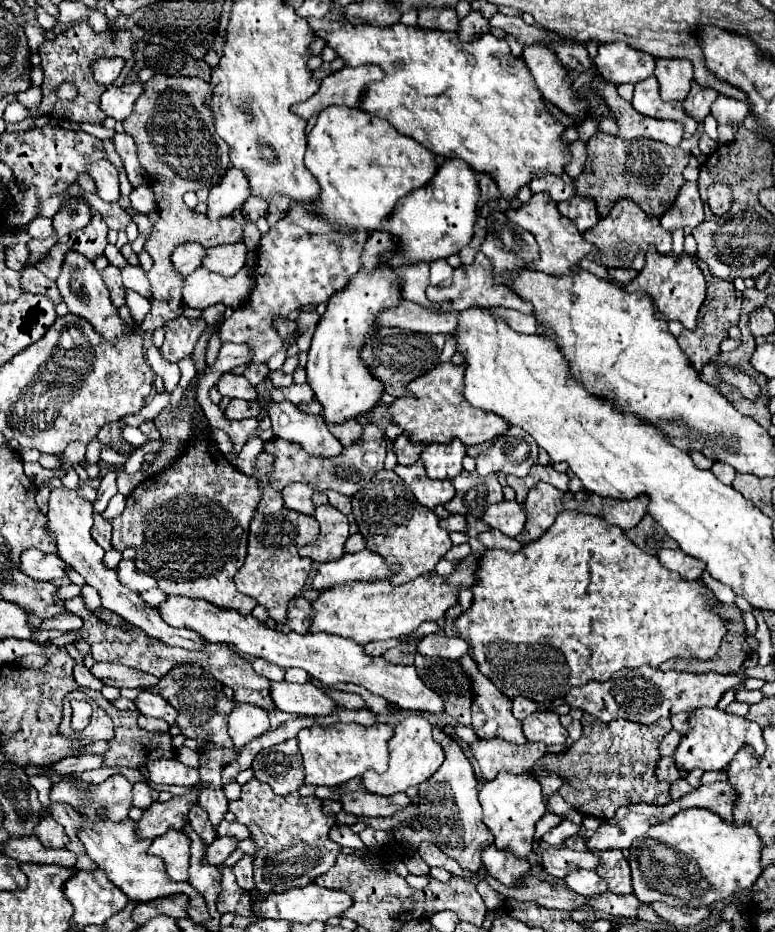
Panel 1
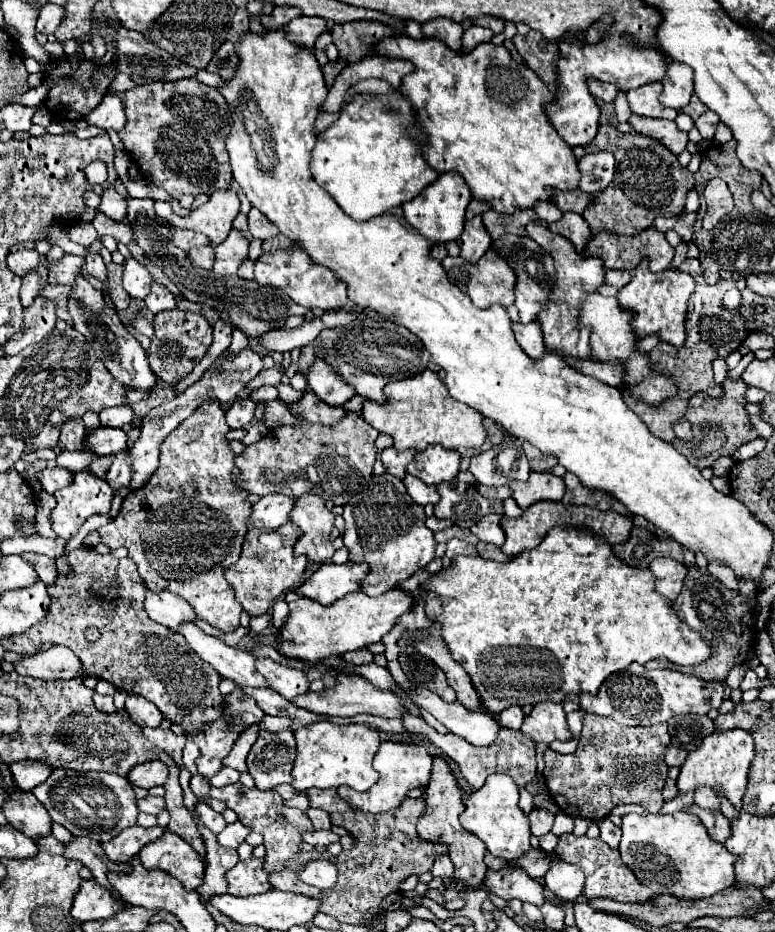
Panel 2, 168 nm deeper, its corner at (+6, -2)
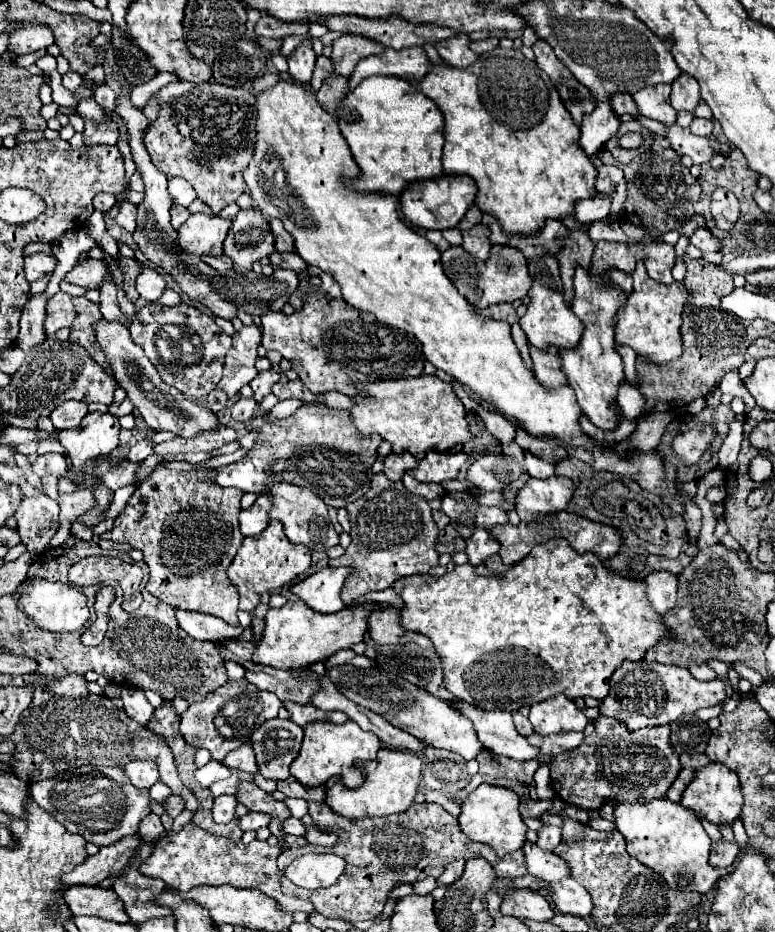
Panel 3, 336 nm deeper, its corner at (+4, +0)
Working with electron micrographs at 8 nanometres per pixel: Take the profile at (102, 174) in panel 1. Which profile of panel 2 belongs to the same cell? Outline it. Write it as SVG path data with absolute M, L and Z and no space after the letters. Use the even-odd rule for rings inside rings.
M113 187L105 189L101 199L103 201L101 201L99 211L103 211L113 221L125 221L127 219L127 203L125 203L125 199Z

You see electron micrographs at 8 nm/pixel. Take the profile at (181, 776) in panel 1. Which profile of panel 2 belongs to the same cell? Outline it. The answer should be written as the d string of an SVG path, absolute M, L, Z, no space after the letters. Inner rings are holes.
M147 761L141 765L135 765L129 773L127 773L127 781L135 787L143 787L143 789L151 789L155 785L163 785L167 779L169 771L167 765L161 761Z

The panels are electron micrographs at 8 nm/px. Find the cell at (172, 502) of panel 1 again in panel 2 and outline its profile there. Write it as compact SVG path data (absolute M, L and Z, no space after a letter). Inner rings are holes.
M207 403L205 407L199 407L199 409L193 413L193 417L185 419L173 433L169 433L169 435L165 437L165 441L163 441L163 445L161 445L159 467L157 467L157 471L151 475L151 479L149 479L141 489L131 491L131 493L123 499L121 511L119 511L119 515L117 515L115 521L111 521L109 525L105 525L105 527L99 529L99 535L101 535L101 543L103 543L103 545L107 545L107 547L111 547L111 549L115 549L115 545L123 545L123 547L129 549L129 557L137 563L139 575L141 575L141 579L145 581L145 587L147 587L149 591L155 591L155 593L157 593L157 591L159 591L159 593L161 593L161 591L171 591L171 593L183 597L183 599L197 611L197 617L199 617L199 619L207 621L209 625L213 625L213 627L225 631L225 633L227 633L227 631L235 631L235 629L239 627L241 605L237 603L231 585L225 581L223 569L229 567L231 563L235 563L235 561L239 559L239 555L241 555L241 543L243 543L243 537L245 537L245 533L247 533L247 523L245 523L245 519L249 519L249 511L251 511L251 505L245 501L249 493L243 491L243 489L239 489L239 487L231 481L231 475L233 475L233 471L235 471L235 461L233 461L235 455L233 455L233 451L231 451L231 447L229 447L229 441L225 439L225 433L227 433L227 431L229 431L229 425L225 423L225 413L223 413L223 409L221 409L219 403Z

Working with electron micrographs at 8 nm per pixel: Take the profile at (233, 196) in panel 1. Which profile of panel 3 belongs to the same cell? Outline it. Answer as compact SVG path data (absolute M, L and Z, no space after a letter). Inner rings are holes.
M195 213L177 229L177 243L181 249L195 255L221 255L229 227L229 217L221 217L215 213Z

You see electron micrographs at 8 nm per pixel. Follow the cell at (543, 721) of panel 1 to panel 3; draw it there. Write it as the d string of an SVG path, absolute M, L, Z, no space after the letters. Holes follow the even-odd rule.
M563 695L535 703L531 707L529 721L533 723L533 731L539 735L559 735L571 731L581 733L589 723L575 703Z

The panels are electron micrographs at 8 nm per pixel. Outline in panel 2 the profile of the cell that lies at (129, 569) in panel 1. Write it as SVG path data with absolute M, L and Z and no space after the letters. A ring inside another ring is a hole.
M147 591L145 611L153 621L163 623L171 631L179 631L181 625L195 623L195 619L197 619L193 607L189 607L189 603L185 599L181 599L173 593L167 593L167 591L163 591L163 593Z

